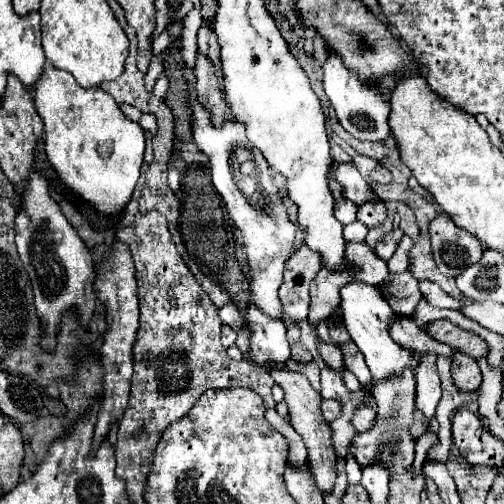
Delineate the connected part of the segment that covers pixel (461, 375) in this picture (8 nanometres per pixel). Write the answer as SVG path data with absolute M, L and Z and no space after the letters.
M466 354L452 356L452 378L460 390L478 390L482 384L482 372L474 358Z

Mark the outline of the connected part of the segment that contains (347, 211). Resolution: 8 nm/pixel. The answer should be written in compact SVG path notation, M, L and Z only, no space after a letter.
M338 198L336 208L334 208L334 216L336 216L336 220L340 220L340 224L346 226L346 224L356 220L356 210L358 210L358 206L352 200Z

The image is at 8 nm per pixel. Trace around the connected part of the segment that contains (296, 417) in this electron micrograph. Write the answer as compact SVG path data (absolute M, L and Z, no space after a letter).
M284 364L284 368L272 368L270 374L272 374L274 382L282 386L284 400L286 400L288 410L290 410L290 424L302 436L302 440L304 440L304 444L308 448L308 460L310 460L310 466L312 466L316 486L322 492L330 492L334 488L334 478L336 478L336 470L334 470L336 454L334 454L334 446L332 446L332 430L330 430L328 422L324 420L324 416L320 412L322 396L310 386L310 382L308 382L308 378L304 374L288 370L286 364Z

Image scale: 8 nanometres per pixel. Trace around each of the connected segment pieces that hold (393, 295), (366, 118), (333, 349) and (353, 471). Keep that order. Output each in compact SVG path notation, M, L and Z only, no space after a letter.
M410 272L402 274L388 274L382 284L382 292L396 314L412 316L418 300L422 298L418 290L418 280Z
M330 52L328 62L324 62L324 92L330 98L330 104L336 110L336 116L340 124L358 140L368 140L368 142L384 142L390 136L388 128L388 100L386 100L386 90L392 86L396 80L394 76L386 76L386 82L382 88L368 88L364 86L354 74L350 74L342 60Z
M320 342L318 344L318 354L324 358L324 362L334 370L334 372L344 372L344 358L342 358L342 352L338 346L330 346L330 344L324 344Z
M350 452L346 454L346 474L348 474L348 482L350 484L358 484L360 482L360 476L362 476L360 464L356 464L356 458Z

